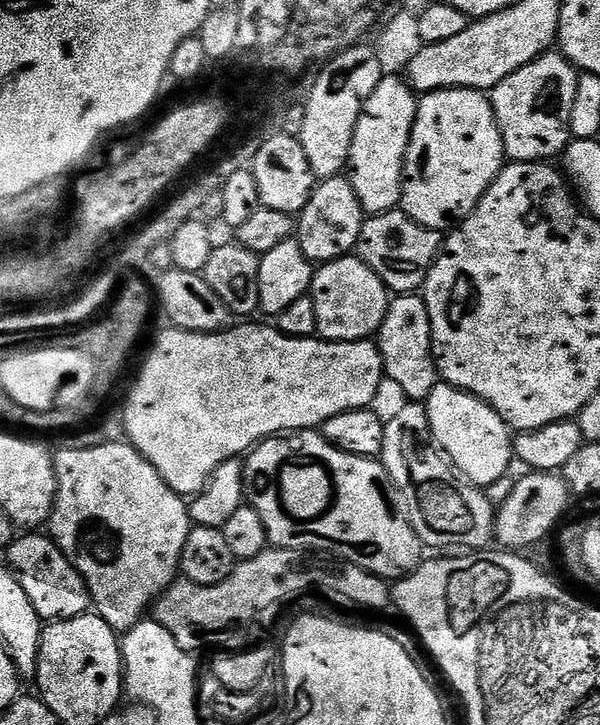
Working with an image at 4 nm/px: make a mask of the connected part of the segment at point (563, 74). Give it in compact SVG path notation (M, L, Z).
M549 50L490 89L494 118L509 161L535 164L555 161L555 156L563 157L570 143L570 114L579 81L573 64L559 51Z

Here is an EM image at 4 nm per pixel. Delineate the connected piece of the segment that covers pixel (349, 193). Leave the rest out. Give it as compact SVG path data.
M341 174L332 176L329 180L320 180L312 189L312 197L298 213L298 239L302 254L306 254L306 258L316 266L353 255L365 219L362 202L347 175Z

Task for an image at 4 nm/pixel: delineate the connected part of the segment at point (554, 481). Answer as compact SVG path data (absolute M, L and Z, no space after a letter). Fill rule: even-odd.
M534 471L524 475L528 476L522 477L513 486L512 493L505 498L504 505L499 505L496 513L494 540L504 550L524 550L520 548L528 548L546 539L548 531L561 523L560 515L567 510L570 501L568 483L564 481L563 475Z

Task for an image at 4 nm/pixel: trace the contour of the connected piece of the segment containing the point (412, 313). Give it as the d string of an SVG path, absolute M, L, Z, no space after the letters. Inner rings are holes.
M400 294L389 303L384 325L378 333L380 357L384 360L384 374L393 380L407 399L412 402L427 401L430 390L438 383L436 357L432 354L432 323L424 297L420 294Z

